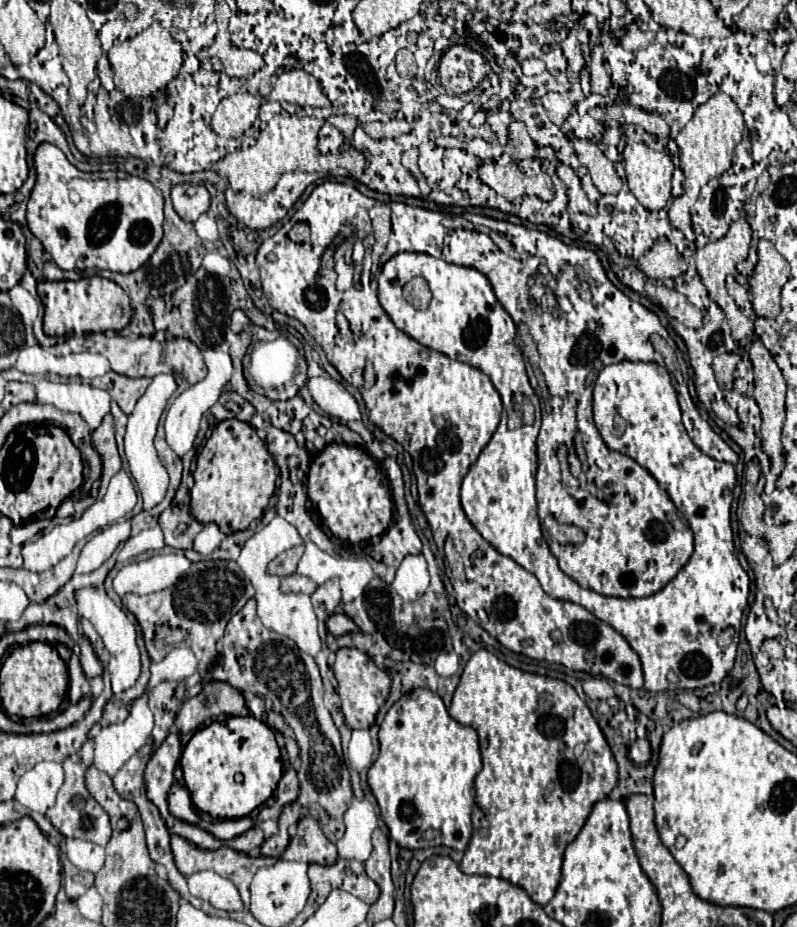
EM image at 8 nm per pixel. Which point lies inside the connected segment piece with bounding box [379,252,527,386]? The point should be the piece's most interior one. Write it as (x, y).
(465, 321)

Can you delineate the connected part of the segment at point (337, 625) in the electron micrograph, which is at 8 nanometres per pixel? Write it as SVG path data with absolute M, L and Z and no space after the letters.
M331 614L329 620L327 620L327 630L333 636L349 634L353 628L355 628L355 622L349 616L345 616L345 614Z

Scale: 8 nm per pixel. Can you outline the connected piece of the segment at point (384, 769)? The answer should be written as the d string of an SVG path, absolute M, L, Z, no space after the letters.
M417 688L401 696L379 728L381 752L367 778L389 828L389 838L407 850L447 846L465 850L471 840L475 776L481 772L477 732L453 720L443 700Z

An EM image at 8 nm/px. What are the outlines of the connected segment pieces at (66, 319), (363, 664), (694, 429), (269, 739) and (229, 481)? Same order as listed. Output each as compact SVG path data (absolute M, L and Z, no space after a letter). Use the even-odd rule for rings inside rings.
M93 276L93 278L81 278L77 282L39 282L37 292L41 296L41 302L45 306L45 324L43 330L47 336L85 336L93 332L105 332L105 330L123 330L133 316L129 296L111 280ZM123 306L123 316L115 314L115 308Z
M341 648L337 650L337 660L333 664L333 672L337 678L337 694L341 698L341 710L349 728L365 730L375 722L375 714L385 704L391 688L391 678L387 670L375 666L375 662L355 648Z
M679 394L679 400L681 400L679 406L681 406L681 412L683 412L683 424L687 428L689 438L695 442L695 446L701 448L707 456L711 456L715 460L723 460L723 462L729 462L729 464L737 464L737 454L701 418L701 414L695 408L695 404L689 400L689 394Z
M233 716L197 730L179 764L193 804L217 820L249 816L271 798L283 774L281 750L273 730L253 716Z
M223 420L213 428L211 438L197 456L191 514L201 524L215 522L223 534L245 530L253 520L263 516L275 492L277 476L279 468L255 430L241 420Z

